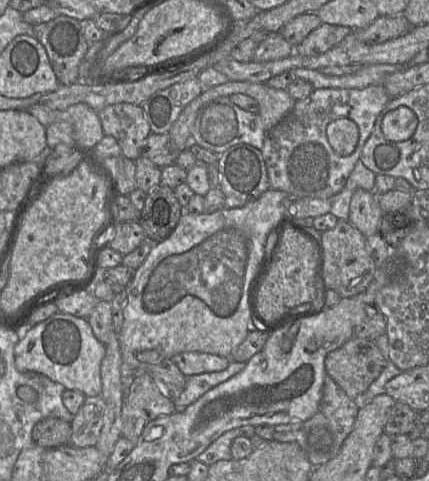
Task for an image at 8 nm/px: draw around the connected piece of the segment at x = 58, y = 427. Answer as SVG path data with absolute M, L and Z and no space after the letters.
M46 417L38 421L32 429L32 439L43 448L69 445L71 423L56 417Z

